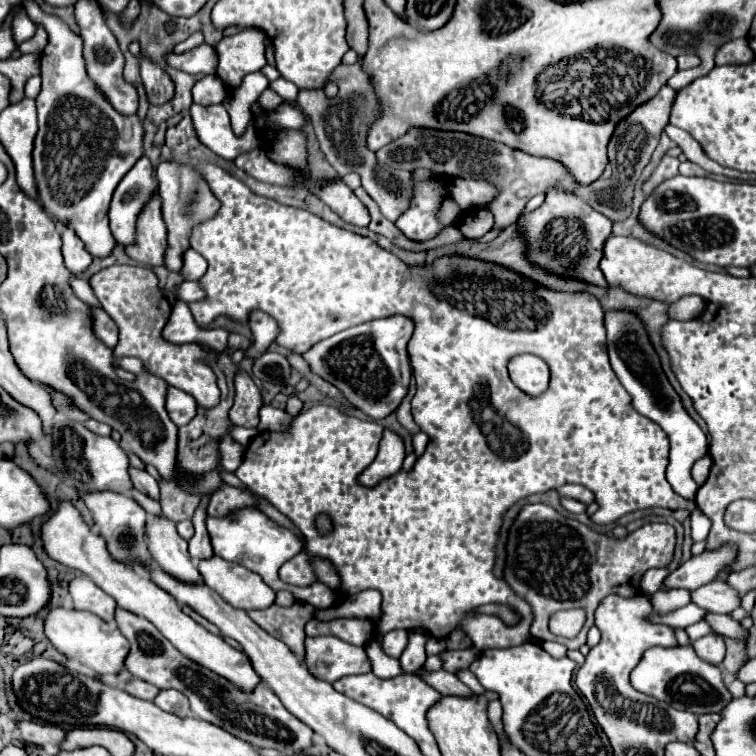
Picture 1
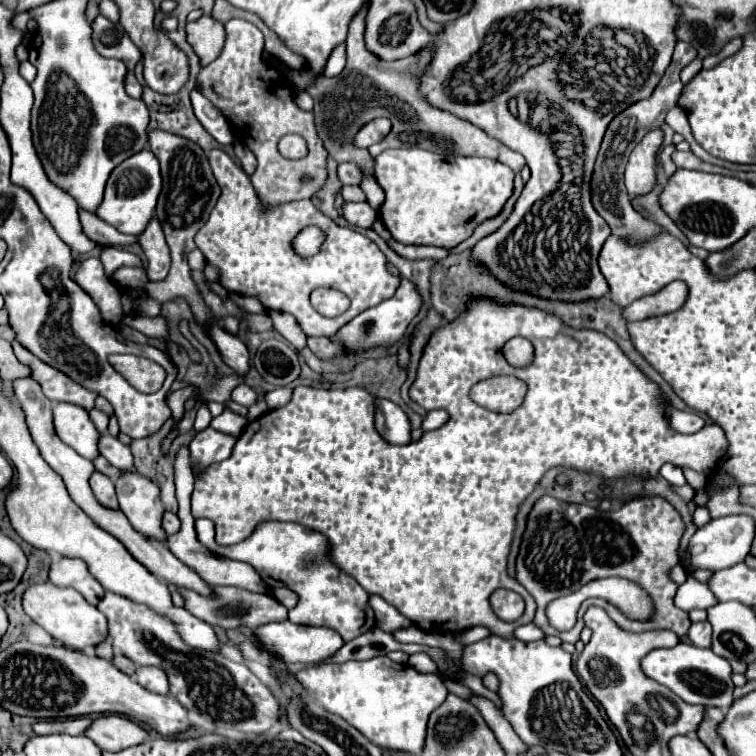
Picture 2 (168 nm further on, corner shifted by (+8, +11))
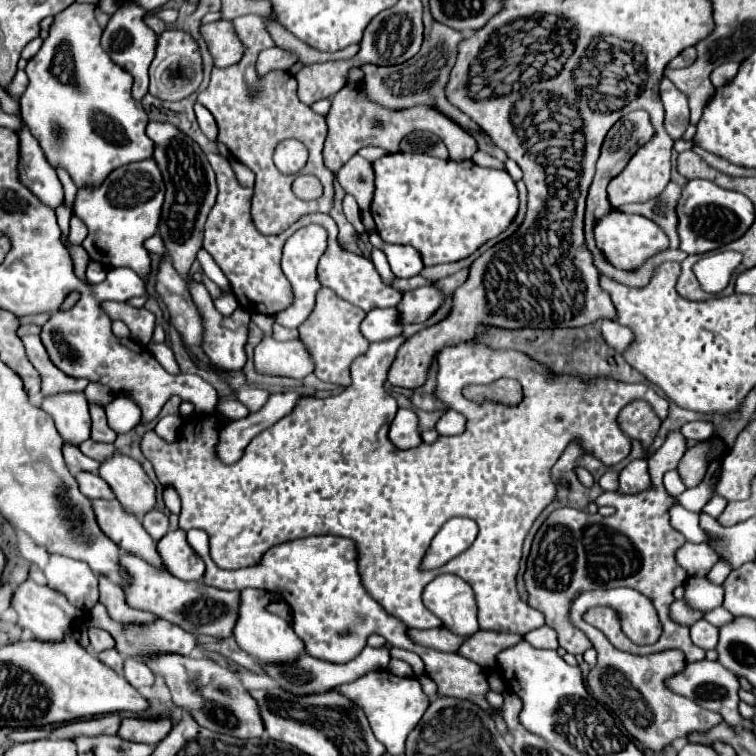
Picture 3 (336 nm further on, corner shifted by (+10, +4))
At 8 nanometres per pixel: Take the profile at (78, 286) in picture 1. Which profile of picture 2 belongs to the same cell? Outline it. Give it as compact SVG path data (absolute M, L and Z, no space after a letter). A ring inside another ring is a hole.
M86 259L78 269L76 269L76 279L74 279L98 305L102 311L102 317L106 323L118 323L124 315L122 303L120 303L120 293L108 281L104 275L104 267L100 265L98 259Z

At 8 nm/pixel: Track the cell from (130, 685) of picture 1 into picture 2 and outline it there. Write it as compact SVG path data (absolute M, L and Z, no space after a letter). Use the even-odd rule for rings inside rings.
M116 653L116 657L114 657L114 661L112 661L122 673L126 673L126 675L134 675L136 673L136 665L130 661L130 659L126 659L124 655L120 655L120 653Z

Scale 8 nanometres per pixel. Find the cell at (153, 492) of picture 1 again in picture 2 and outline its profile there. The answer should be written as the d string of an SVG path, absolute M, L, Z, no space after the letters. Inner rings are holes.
M102 435L100 439L100 455L104 455L108 459L110 465L122 469L122 471L134 471L134 457L130 453L130 447L122 445L118 439L114 439L112 435Z

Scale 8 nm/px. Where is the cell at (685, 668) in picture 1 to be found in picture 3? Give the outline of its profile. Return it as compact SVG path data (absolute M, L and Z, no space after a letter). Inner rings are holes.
M710 660L688 662L684 672L680 672L678 676L674 676L674 678L668 680L668 686L674 692L678 692L678 694L682 694L682 696L686 696L690 700L694 700L702 708L722 714L724 722L728 722L730 726L742 726L748 731L751 731L754 727L751 720L744 719L738 714L738 702L740 702L740 696L738 696L738 692L740 692L738 676L734 672L730 672L728 668L724 668L720 662L710 662Z

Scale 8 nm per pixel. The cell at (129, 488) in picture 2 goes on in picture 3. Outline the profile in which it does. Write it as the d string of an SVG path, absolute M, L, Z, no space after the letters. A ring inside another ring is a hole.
M116 450L100 464L98 474L110 484L116 498L128 512L134 512L138 518L142 518L154 508L154 484L134 458Z

